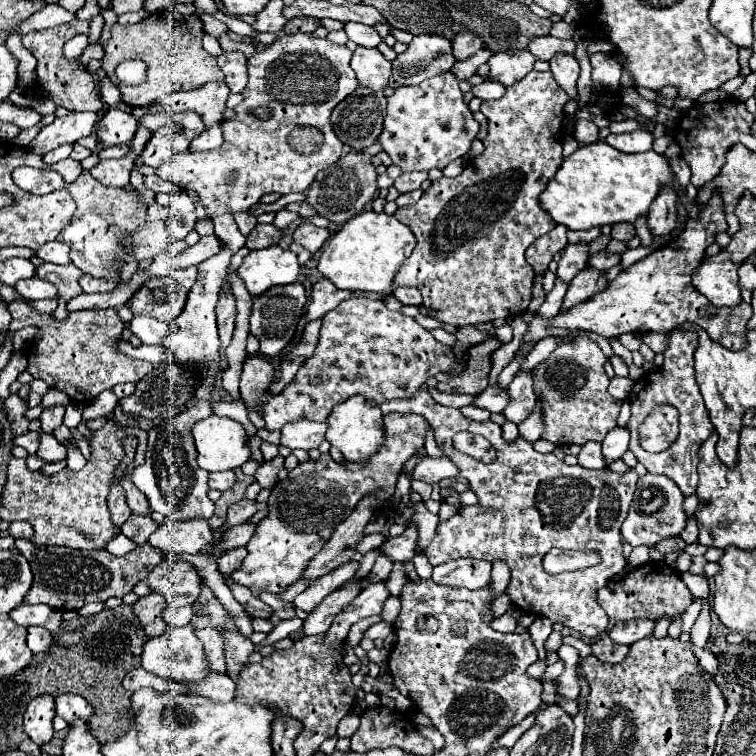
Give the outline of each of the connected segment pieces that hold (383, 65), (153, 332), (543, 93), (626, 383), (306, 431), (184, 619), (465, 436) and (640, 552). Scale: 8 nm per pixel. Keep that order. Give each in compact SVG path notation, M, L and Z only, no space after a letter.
M357 47L353 51L351 69L355 71L355 75L363 87L383 91L389 85L391 63L383 57L383 53L379 49Z
M135 317L129 329L143 345L159 345L169 333L169 323L155 321L153 317Z
M531 71L523 81L507 87L501 99L483 101L481 113L489 121L489 135L483 139L485 151L473 159L471 165L463 169L461 175L449 179L441 177L431 181L429 189L423 197L411 207L399 207L395 217L405 223L417 237L417 249L403 263L395 277L395 285L379 295L355 291L355 295L367 295L371 299L381 299L389 295L395 287L413 285L423 293L423 305L437 309L433 313L437 319L455 325L475 325L495 319L507 319L515 315L523 315L531 301L531 289L535 281L535 271L525 259L525 251L531 243L535 243L541 235L547 235L555 221L541 207L539 197L547 189L547 183L555 177L561 157L561 137L563 137L563 119L565 119L565 103L567 95L559 89L549 71L539 73Z
M613 377L611 379L611 385L609 385L609 393L615 399L623 401L623 399L629 399L629 393L631 393L633 385L635 385L635 381L629 379L629 377Z
M293 421L281 429L281 445L289 449L317 449L325 441L325 423L313 421Z
M183 607L183 609L175 609L175 611L165 611L165 619L169 625L187 625L191 621L193 615L193 607Z
M457 433L453 437L453 447L465 455L471 455L473 459L481 461L481 463L493 463L495 461L495 449L491 447L491 443L481 437L481 435L473 435L473 433Z
M641 545L641 547L635 547L629 555L629 569L635 569L639 565L645 565L649 561L649 547L647 545Z

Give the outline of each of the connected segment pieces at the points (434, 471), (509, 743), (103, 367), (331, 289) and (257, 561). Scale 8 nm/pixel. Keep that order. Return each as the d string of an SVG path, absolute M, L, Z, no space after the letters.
M427 457L423 459L415 471L413 471L413 479L419 479L419 481L425 481L429 485L437 485L441 479L447 479L447 477L457 477L457 467L453 465L451 459L433 459L433 457Z
M542 703L537 710L525 718L519 725L511 727L511 729L509 729L503 736L501 736L497 740L497 743L494 743L490 747L490 750L496 749L497 747L505 747L507 749L511 749L521 737L521 735L523 735L527 729L530 729L534 725L537 714L540 712L540 710L543 710L546 707L547 705Z
M7 303L11 311L11 329L17 331L25 325L37 325L41 331L35 335L33 349L27 355L27 371L37 379L43 379L51 389L59 389L69 395L71 401L83 403L95 399L101 391L119 383L139 383L153 373L151 363L133 359L117 349L125 323L119 319L117 309L87 309L69 313L65 321L55 321L51 315L39 313L27 303Z
M319 279L315 285L313 285L313 291L311 291L311 303L307 307L307 317L313 321L313 319L319 319L323 315L327 315L331 309L335 309L339 305L339 301L347 299L347 297L353 297L351 291L341 291L335 287L335 283L331 283L329 279Z
M407 415L385 417L385 425L387 445L383 445L383 449L367 461L365 469L351 465L349 461L337 463L331 455L321 455L317 461L299 463L297 469L289 471L289 475L273 487L269 497L269 515L259 521L257 533L247 543L249 553L245 561L231 573L235 583L249 587L255 597L261 593L283 593L289 585L303 577L309 561L321 551L333 529L347 517L347 513L351 513L351 509L355 509L365 493L377 491L381 499L379 507L388 505L390 508L401 467L411 455L425 447L429 423L421 415Z

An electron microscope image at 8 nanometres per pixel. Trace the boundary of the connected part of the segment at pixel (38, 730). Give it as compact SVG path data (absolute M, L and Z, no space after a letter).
M43 695L43 697L35 697L35 699L29 701L25 717L23 717L25 731L39 747L47 745L53 739L55 731L51 721L53 721L55 715L55 701L53 697Z

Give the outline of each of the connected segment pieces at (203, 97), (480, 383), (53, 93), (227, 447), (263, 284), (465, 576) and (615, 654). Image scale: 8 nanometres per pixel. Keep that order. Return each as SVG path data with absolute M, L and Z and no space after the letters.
M203 85L193 91L180 91L171 95L171 107L173 111L182 112L186 110L197 111L203 115L205 127L221 125L223 123L223 111L227 109L225 101L229 97L227 85Z
M491 333L483 343L477 343L469 349L469 361L467 369L455 377L453 381L439 385L439 391L445 393L465 393L465 395L479 395L489 385L489 373L491 373L491 357L493 353L503 345L503 341Z
M73 20L63 23L55 29L43 29L33 31L23 37L23 45L37 57L37 81L47 93L49 99L53 99L57 105L67 107L69 111L101 111L103 101L99 97L99 91L95 87L95 79L91 73L79 67L79 61L63 61L63 45L73 39L75 35L87 35L89 33L90 20Z
M211 415L191 429L199 451L197 463L207 471L231 471L251 459L249 435L241 423Z
M279 245L251 251L239 267L239 277L253 299L271 287L295 283L297 275L297 255L291 249L281 249Z
M451 561L433 569L433 581L451 587L481 589L491 583L491 563L487 561Z
M603 635L599 637L593 645L593 655L599 659L599 661L605 661L605 663L619 663L625 659L629 647L627 645L617 645L611 641L609 635Z

